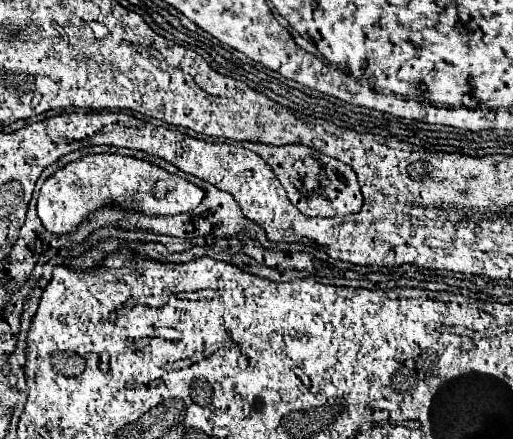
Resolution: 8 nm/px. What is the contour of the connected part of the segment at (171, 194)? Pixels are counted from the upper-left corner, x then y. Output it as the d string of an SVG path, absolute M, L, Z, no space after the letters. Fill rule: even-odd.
M87 154L53 172L39 192L39 218L53 234L67 234L103 204L113 202L125 210L141 210L145 214L181 214L199 206L203 190L195 184L169 174L153 162L123 154Z

